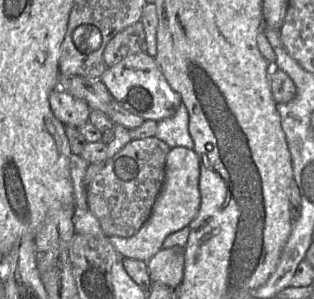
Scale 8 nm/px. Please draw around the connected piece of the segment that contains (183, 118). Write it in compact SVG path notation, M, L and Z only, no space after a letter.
M182 102L173 116L158 121L155 137L170 148L186 147L193 150L194 142L189 133L188 121L188 111Z

